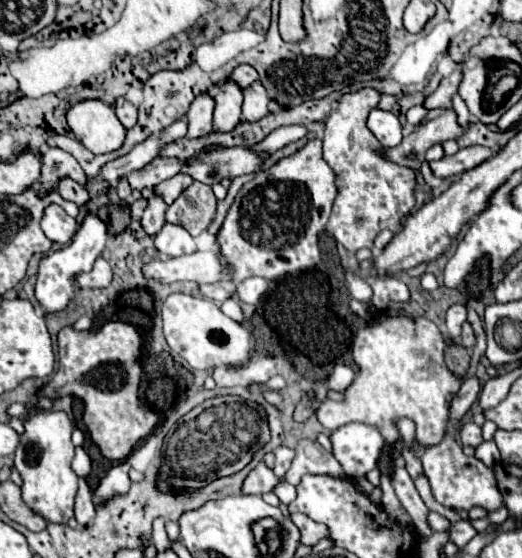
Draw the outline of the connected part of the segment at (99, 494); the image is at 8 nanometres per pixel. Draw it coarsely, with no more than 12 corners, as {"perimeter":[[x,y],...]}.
{"perimeter":[[129,462],[113,466],[95,490],[95,502],[103,504],[131,486]]}

